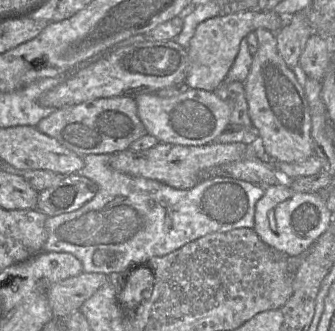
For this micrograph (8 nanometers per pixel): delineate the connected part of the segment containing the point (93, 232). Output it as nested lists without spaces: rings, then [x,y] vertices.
[[[89,154],[82,156],[84,166],[77,172],[98,185],[95,196],[79,209],[47,217],[45,228],[46,252],[67,252],[78,258],[85,273],[103,273],[115,277],[134,267],[145,267],[152,257],[167,255],[183,245],[210,233],[228,232],[233,229],[253,229],[255,205],[263,197],[264,187],[228,177],[215,177],[200,181],[191,189],[176,189],[157,180],[131,176],[110,166],[111,155]]]

